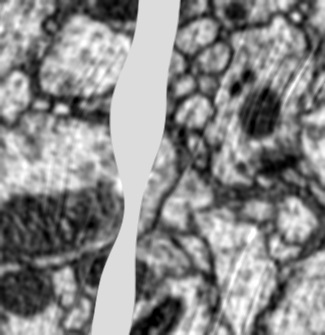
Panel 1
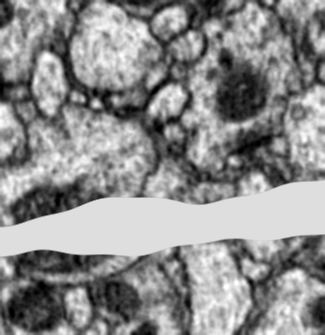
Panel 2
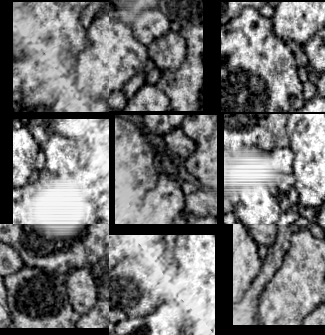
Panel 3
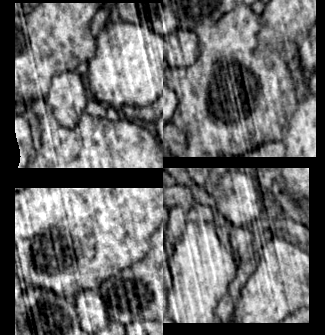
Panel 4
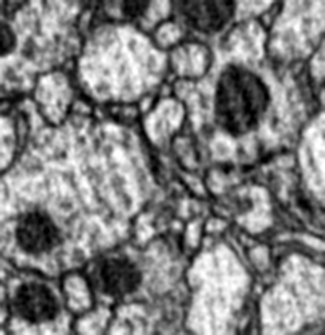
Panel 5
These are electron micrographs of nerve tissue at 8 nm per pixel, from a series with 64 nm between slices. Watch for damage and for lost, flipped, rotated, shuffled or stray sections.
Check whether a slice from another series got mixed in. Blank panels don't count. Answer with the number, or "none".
none

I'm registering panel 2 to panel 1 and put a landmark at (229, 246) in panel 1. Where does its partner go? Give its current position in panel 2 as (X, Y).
(203, 266)

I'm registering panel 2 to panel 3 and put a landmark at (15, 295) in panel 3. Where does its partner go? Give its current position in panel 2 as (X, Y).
(11, 308)

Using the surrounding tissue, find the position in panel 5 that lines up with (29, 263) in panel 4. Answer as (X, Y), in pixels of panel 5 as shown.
(15, 243)

